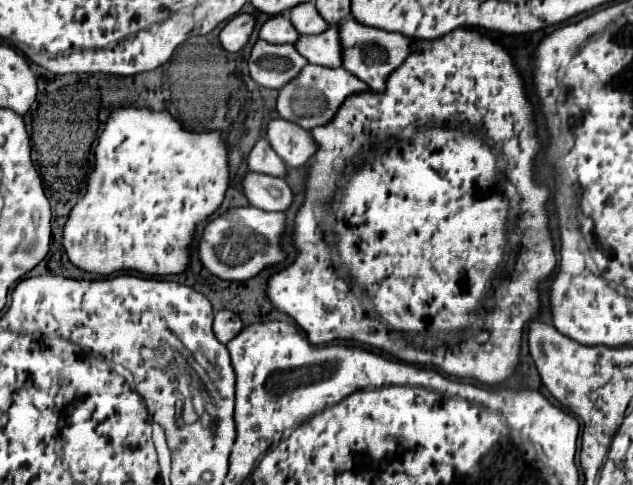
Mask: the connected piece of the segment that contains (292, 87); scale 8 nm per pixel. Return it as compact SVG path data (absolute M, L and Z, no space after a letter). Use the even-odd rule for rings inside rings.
M308 64L300 76L292 82L288 82L280 94L278 94L278 112L284 120L290 120L298 126L302 126L304 130L312 130L316 126L328 124L330 120L334 120L340 104L344 104L344 100L350 94L358 94L358 92L368 92L370 88L366 86L366 82L358 80L354 74L346 72L344 68L324 68L324 66L314 66Z

